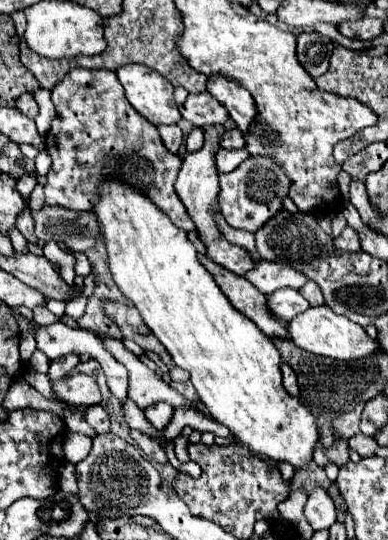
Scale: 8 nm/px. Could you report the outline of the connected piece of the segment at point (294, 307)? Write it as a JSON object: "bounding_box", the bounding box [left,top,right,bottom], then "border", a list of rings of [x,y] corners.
{"bounding_box":[267,289,309,321],"border":[[[277,289],[277,293],[269,295],[267,303],[269,303],[269,309],[273,311],[273,315],[281,321],[291,321],[293,317],[307,311],[307,307],[309,307],[305,297],[293,289]]]}

